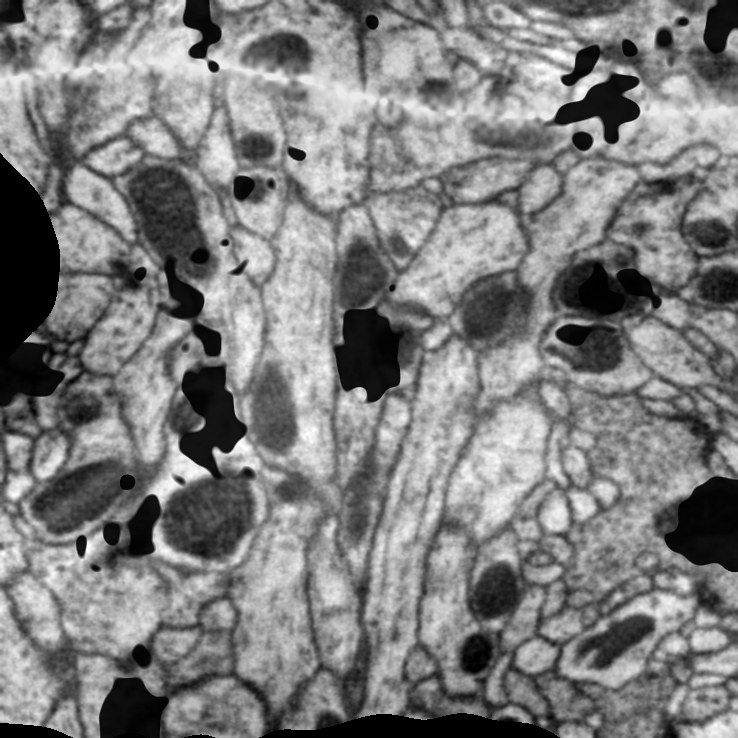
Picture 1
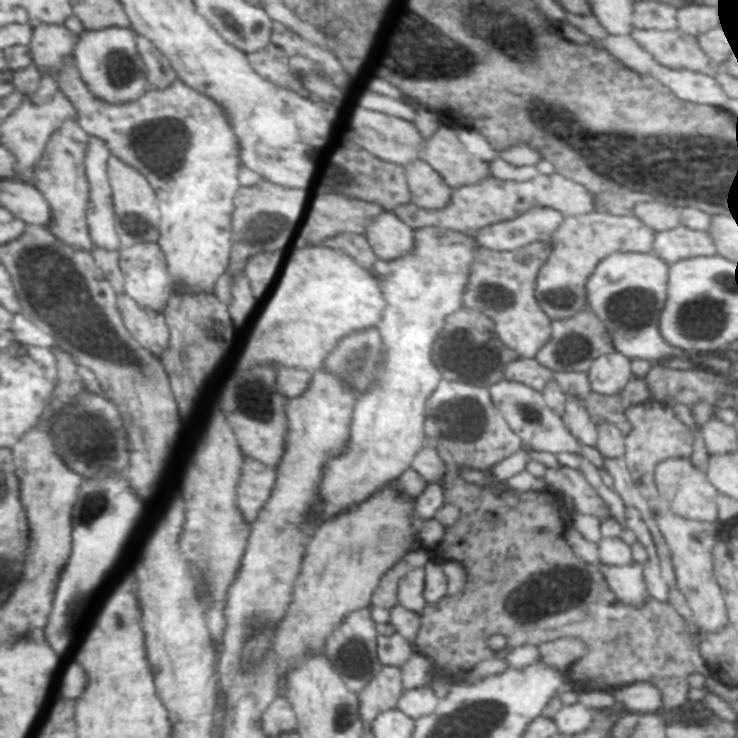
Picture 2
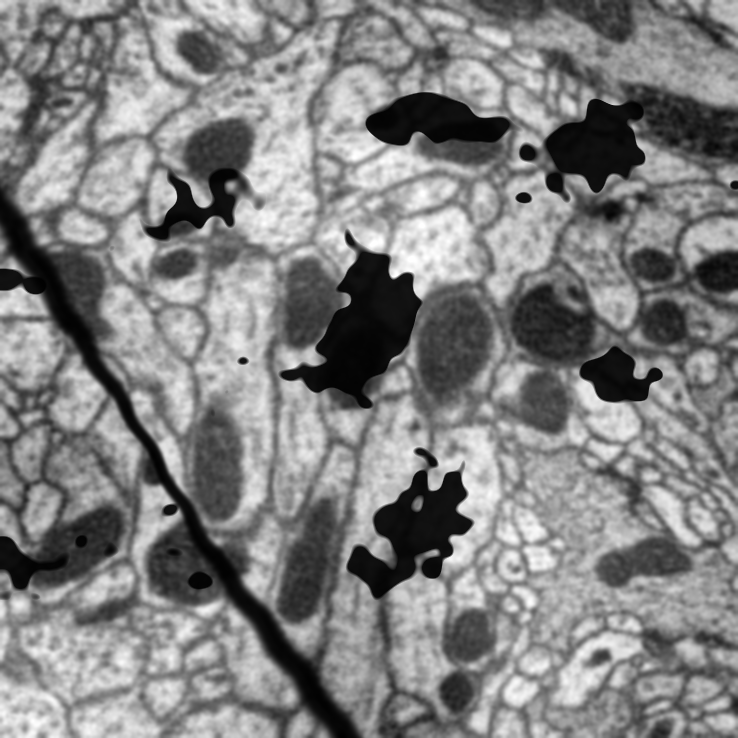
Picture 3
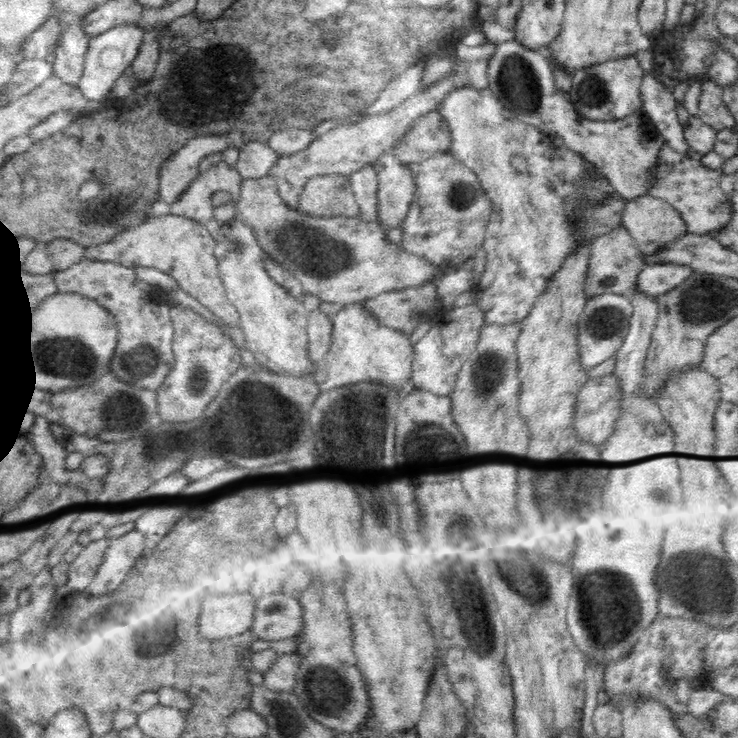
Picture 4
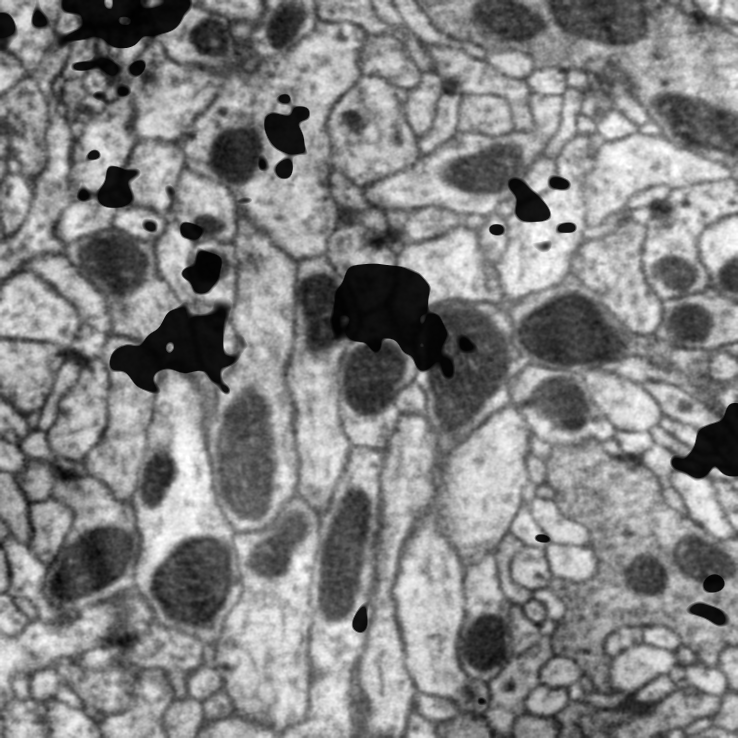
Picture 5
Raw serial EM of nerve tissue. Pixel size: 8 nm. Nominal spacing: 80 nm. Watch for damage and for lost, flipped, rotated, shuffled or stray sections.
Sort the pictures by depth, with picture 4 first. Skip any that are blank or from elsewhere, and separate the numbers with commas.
4, 5, 3, 1, 2

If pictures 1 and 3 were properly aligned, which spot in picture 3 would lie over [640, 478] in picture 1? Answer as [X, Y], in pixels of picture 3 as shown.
[579, 531]

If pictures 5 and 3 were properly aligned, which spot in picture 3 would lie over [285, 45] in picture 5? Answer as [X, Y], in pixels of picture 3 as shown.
[272, 50]

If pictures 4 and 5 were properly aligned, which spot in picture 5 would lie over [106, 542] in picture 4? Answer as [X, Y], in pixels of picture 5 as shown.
[712, 480]

